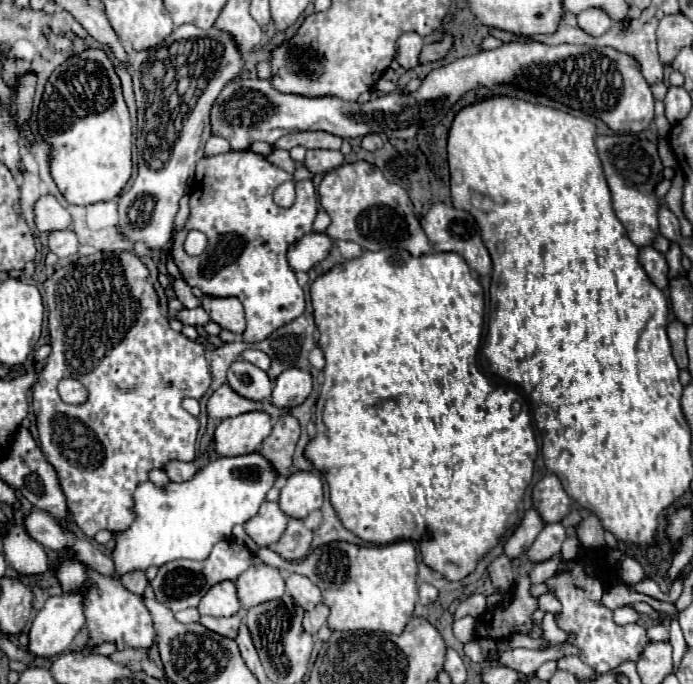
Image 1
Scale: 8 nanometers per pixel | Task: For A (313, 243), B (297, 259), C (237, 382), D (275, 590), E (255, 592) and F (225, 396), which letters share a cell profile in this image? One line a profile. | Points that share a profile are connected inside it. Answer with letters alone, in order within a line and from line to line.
A B
C
D E
F

